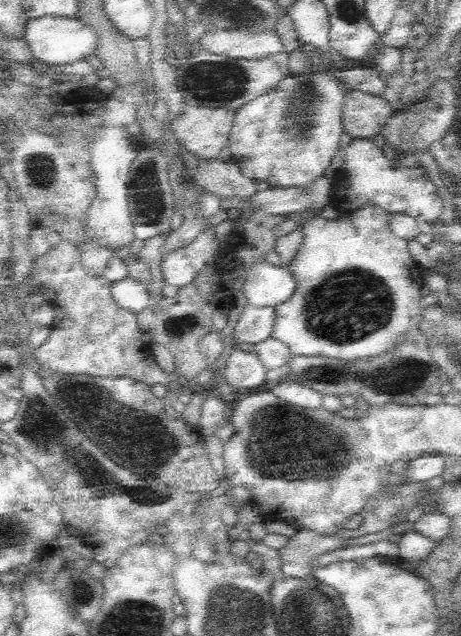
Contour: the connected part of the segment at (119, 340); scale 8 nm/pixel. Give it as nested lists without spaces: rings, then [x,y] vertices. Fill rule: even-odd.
[[[63,240],[57,250],[49,250],[47,254],[41,254],[37,258],[37,262],[33,264],[33,270],[29,270],[29,274],[33,276],[33,280],[37,284],[41,284],[43,292],[49,296],[53,292],[57,292],[57,296],[51,296],[53,302],[53,312],[55,312],[55,320],[53,320],[53,328],[49,338],[45,340],[43,346],[39,346],[35,350],[35,362],[43,372],[49,374],[57,374],[57,376],[99,376],[99,378],[131,378],[131,380],[139,380],[143,384],[147,384],[149,388],[153,388],[155,384],[159,386],[171,386],[175,390],[175,386],[179,384],[179,374],[177,370],[173,374],[163,372],[157,362],[155,356],[151,354],[151,348],[141,340],[141,336],[145,332],[139,330],[137,324],[137,314],[131,314],[127,310],[121,310],[111,294],[111,282],[105,276],[89,276],[81,264],[81,256],[79,256],[79,248],[75,244],[71,244],[69,240]]]

